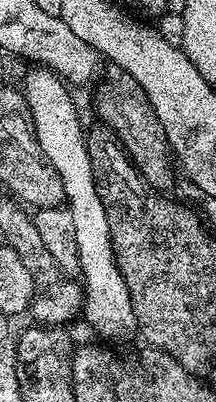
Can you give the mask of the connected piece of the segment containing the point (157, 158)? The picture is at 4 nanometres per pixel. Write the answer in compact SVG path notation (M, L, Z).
M114 73L104 80L103 87L95 94L95 110L99 113L98 121L115 133L119 138L119 143L131 157L131 163L139 169L139 174L152 188L160 192L171 192L175 186L175 174L171 171L173 151L167 144L165 128L161 128L161 120L157 120L157 112L153 112L153 104L149 104L149 96L141 88L141 84L137 84L137 80L133 80L133 76L129 74Z

